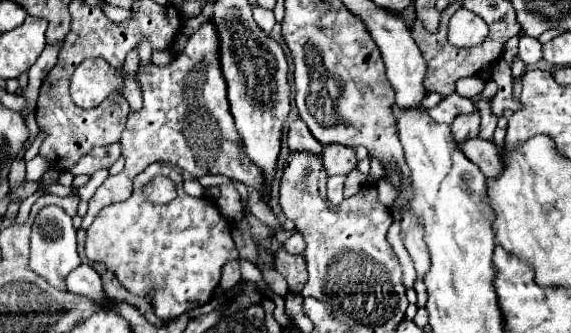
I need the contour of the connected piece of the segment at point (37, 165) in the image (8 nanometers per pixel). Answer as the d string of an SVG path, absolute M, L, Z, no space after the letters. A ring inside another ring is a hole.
M37 155L35 159L31 159L31 161L27 163L27 173L25 173L25 177L27 177L27 181L39 181L45 171L47 171L47 163L45 163L45 159L41 159L41 157Z

